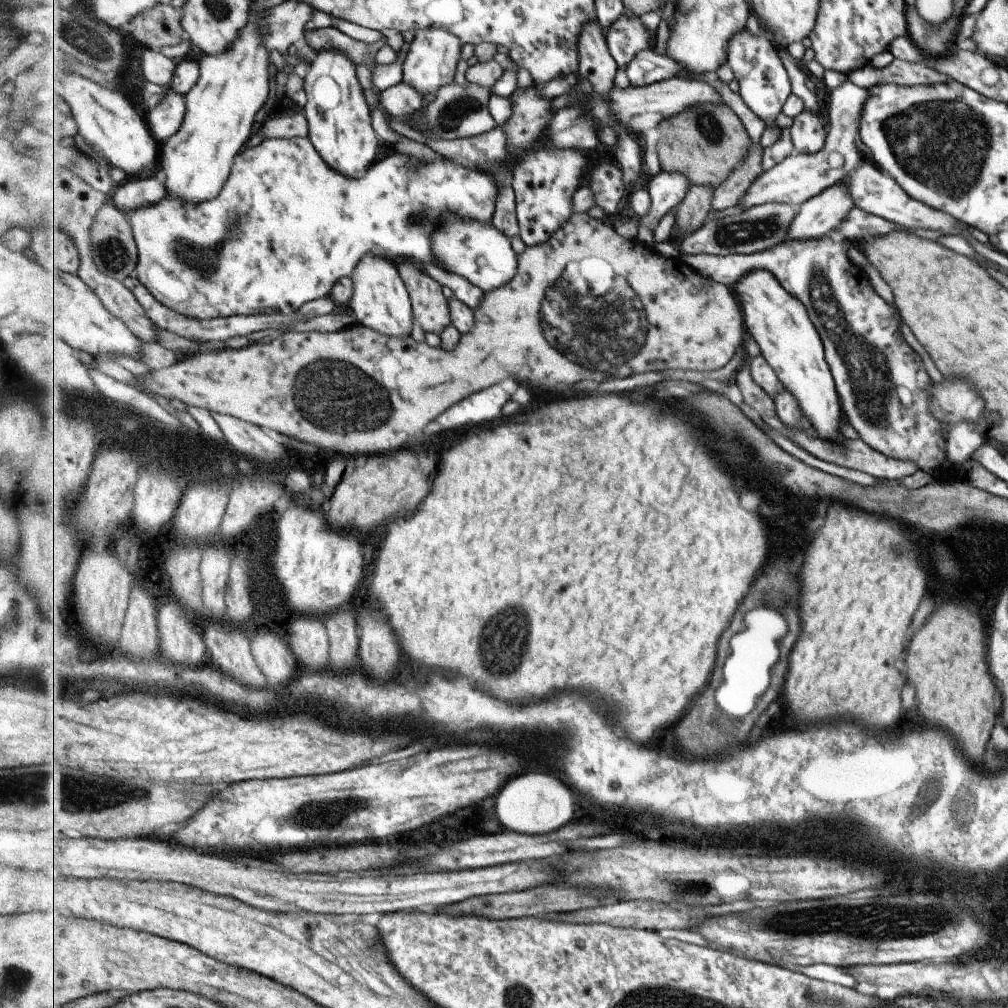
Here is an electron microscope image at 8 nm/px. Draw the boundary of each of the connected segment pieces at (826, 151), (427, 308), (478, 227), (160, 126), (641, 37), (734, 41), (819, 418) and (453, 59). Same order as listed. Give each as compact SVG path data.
M845 75L845 80L829 94L830 102L823 107L827 132L823 146L811 154L793 152L779 164L764 172L741 196L739 202L741 208L750 209L767 202L791 204L799 208L812 196L838 183L856 168L862 155L855 147L855 132L858 132L858 117L867 98L867 89L853 85Z
M413 261L401 262L401 264L398 265L398 269L402 278L406 281L406 286L410 290L416 320L423 326L423 330L426 330L426 332L440 335L443 330L449 328L452 324L450 302L447 302L447 298L445 298L445 294L443 294L443 288L441 288L442 283L435 280L435 278L425 272L423 268L421 268L421 270L417 268L416 262Z
M449 216L443 224L443 230L439 230L435 236L431 234L431 252L439 260L441 268L451 274L459 274L467 278L471 284L479 286L483 292L497 290L511 282L518 273L519 257L513 250L513 244L507 234L497 230L493 222L481 222L475 218L463 218L463 216Z
M170 90L161 104L149 109L145 121L151 134L160 143L181 130L186 114L187 96Z
M623 14L607 34L607 44L615 62L623 69L639 52L655 48L656 32L646 30L638 16Z
M746 28L739 30L739 34L731 38L727 48L727 62L734 70L736 79L740 84L740 94L745 104L761 120L765 120L767 126L780 128L777 124L779 114L783 113L783 107L791 94L794 86L791 82L790 73L786 69L786 63L782 61L777 45L771 38L751 34Z
M771 270L749 272L739 280L737 286L743 314L745 314L747 330L773 366L784 388L787 388L799 402L805 418L811 422L811 428L823 442L837 444L841 440L839 424L841 424L841 406L837 398L837 387L833 386L830 370L823 360L821 342L817 336L810 311L790 291L779 282Z
M433 26L429 30L419 30L414 33L402 66L405 84L419 90L419 94L423 94L425 98L437 96L445 84L451 84L455 80L455 70L457 70L457 64L461 58L461 50L463 50L463 40L447 28Z

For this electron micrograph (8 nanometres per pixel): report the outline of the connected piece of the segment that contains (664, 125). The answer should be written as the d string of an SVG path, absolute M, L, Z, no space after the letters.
M697 104L663 120L658 127L657 154L663 171L689 176L691 185L717 188L749 156L751 135L739 115L728 104Z

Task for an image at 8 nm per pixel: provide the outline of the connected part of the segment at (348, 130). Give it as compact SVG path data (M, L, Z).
M323 50L319 52L310 64L303 78L303 89L306 93L307 102L303 106L305 116L310 124L309 138L314 143L315 148L319 151L324 159L335 170L355 178L359 172L368 171L379 156L379 145L381 144L382 130L378 130L372 122L372 114L367 106L363 88L359 84L357 78L357 64L351 58L351 54L347 54L345 50Z

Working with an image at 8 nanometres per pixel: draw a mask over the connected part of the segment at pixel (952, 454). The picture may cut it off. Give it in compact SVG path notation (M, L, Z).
M959 422L949 428L945 442L947 442L947 460L951 464L963 465L984 440L977 432L976 422Z

